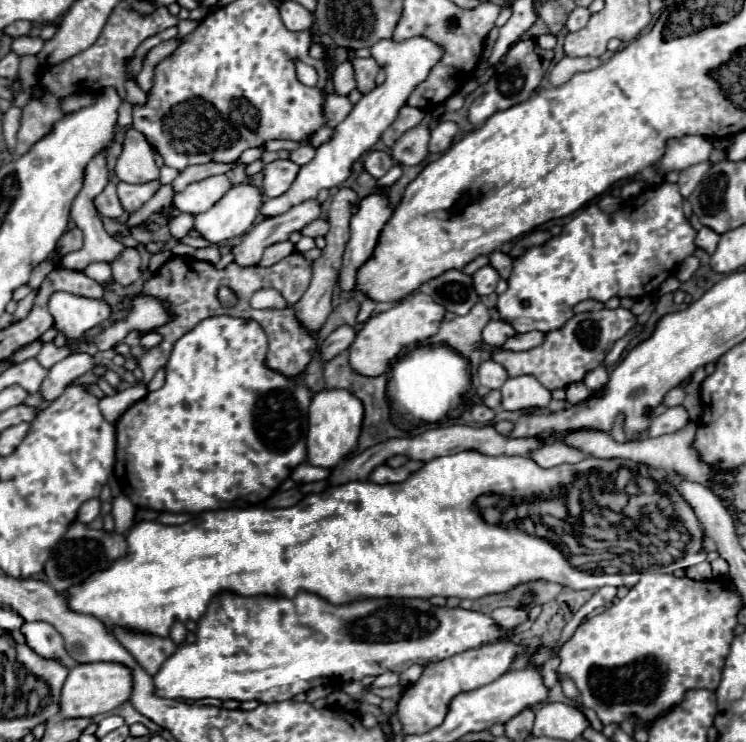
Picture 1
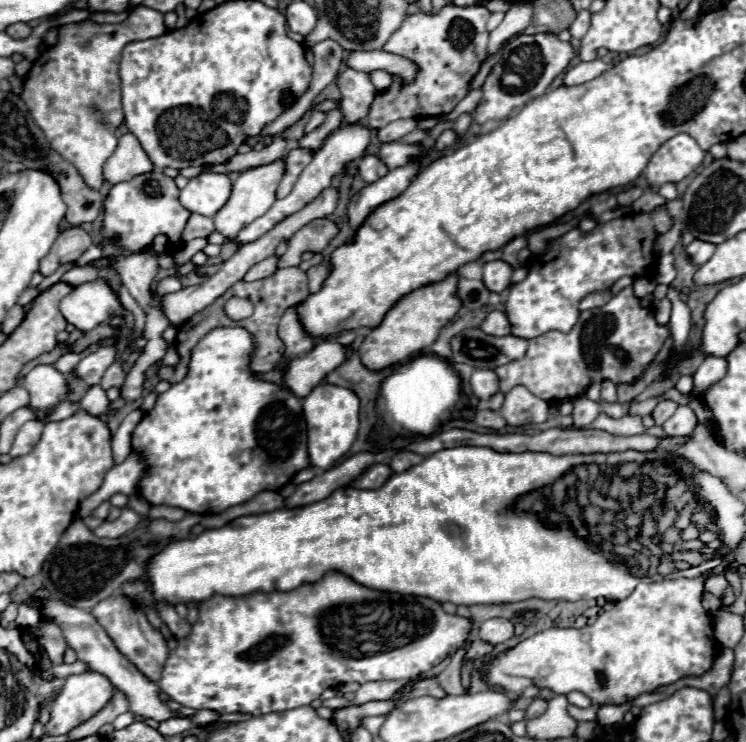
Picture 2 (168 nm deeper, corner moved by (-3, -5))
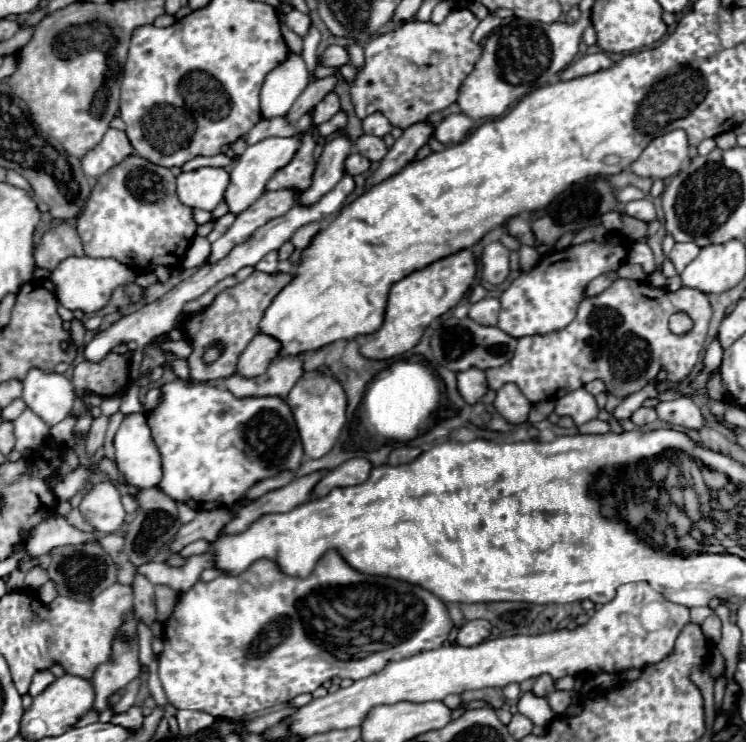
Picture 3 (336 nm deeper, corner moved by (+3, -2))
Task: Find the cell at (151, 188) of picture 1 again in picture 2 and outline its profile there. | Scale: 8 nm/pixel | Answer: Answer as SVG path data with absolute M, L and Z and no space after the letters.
M152 170L148 174L140 174L128 182L114 184L108 198L104 200L104 236L112 238L114 234L120 236L118 244L130 248L132 252L142 252L156 234L166 234L170 244L178 248L184 224L190 212L178 200L180 190L176 188L174 180L164 176L162 170Z

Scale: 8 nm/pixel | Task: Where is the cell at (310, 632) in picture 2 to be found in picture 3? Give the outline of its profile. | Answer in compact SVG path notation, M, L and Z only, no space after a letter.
M330 549L326 551L320 561L316 563L314 571L306 577L292 577L286 575L278 569L278 565L274 565L274 561L254 561L254 565L250 565L250 569L246 569L240 575L226 575L222 573L218 579L214 581L198 581L190 591L182 593L178 597L178 603L172 611L172 615L164 621L164 651L158 655L158 675L164 687L164 693L168 697L168 703L172 703L176 709L194 709L194 711L204 711L216 719L228 719L228 721L236 721L242 719L244 715L252 715L258 713L266 707L274 707L278 703L288 703L292 701L296 695L300 693L312 693L314 689L318 689L326 679L332 677L340 677L340 679L362 679L362 677L370 677L378 671L382 671L390 661L400 661L406 657L412 657L414 653L422 653L426 649L438 649L446 639L448 633L452 631L454 623L448 615L446 605L430 591L406 583L406 581L398 581L392 577L378 577L378 575L366 575L360 573L356 569L352 569L338 551Z

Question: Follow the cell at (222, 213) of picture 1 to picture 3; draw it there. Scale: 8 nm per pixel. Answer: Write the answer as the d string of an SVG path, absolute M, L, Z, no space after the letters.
M292 135L292 137L266 137L262 141L258 141L256 145L248 145L246 151L238 157L232 173L230 173L230 185L224 193L224 199L228 201L228 207L232 213L240 213L244 209L248 209L262 193L264 193L264 187L268 183L268 179L278 171L282 169L284 165L288 165L294 157L294 153L298 151L300 147L300 137L302 135Z

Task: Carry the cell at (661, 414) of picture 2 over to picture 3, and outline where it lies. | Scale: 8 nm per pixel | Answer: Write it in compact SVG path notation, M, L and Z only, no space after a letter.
M640 407L640 409L634 411L632 417L630 417L630 421L632 421L636 427L644 427L644 425L656 421L656 419L658 419L658 415L656 415L656 411L654 411L652 407Z

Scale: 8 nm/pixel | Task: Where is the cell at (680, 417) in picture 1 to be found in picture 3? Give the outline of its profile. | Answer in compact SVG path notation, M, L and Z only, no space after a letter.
M688 397L660 401L654 409L658 413L658 419L662 419L674 427L686 427L686 429L702 429L704 427L704 417L702 417L700 407Z

